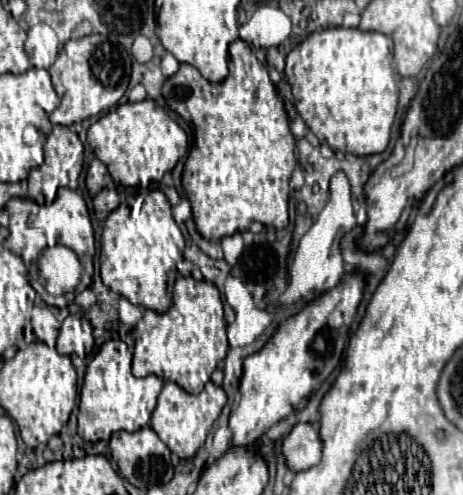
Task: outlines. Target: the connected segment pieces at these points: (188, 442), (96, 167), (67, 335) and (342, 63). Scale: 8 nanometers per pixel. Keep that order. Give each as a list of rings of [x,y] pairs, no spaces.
[[[167,381],[159,393],[157,407],[151,413],[151,427],[159,435],[159,439],[179,457],[179,459],[191,459],[199,447],[203,447],[207,433],[211,431],[215,419],[219,417],[223,405],[227,403],[227,395],[221,387],[215,383],[207,383],[205,389],[199,395],[191,395],[183,391],[179,385]]]
[[[93,159],[89,163],[89,169],[87,169],[87,189],[89,189],[89,195],[95,197],[101,189],[107,187],[107,181],[109,181],[107,167],[99,159]]]
[[[69,315],[57,337],[57,351],[61,355],[75,353],[80,358],[86,358],[94,347],[93,327],[81,315]]]
[[[331,27],[311,33],[301,45],[287,55],[285,77],[291,85],[297,113],[309,127],[309,131],[333,151],[353,155],[383,153],[389,145],[391,125],[397,111],[397,85],[393,77],[393,39],[385,33],[359,31],[345,27]]]

